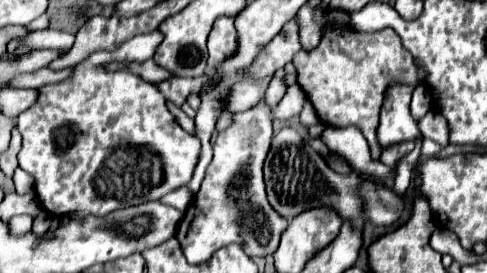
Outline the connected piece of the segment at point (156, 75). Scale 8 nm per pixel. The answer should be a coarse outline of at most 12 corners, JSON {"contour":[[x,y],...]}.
{"contour":[[152,59],[142,65],[128,65],[150,83],[162,83],[172,77],[168,69]]}

